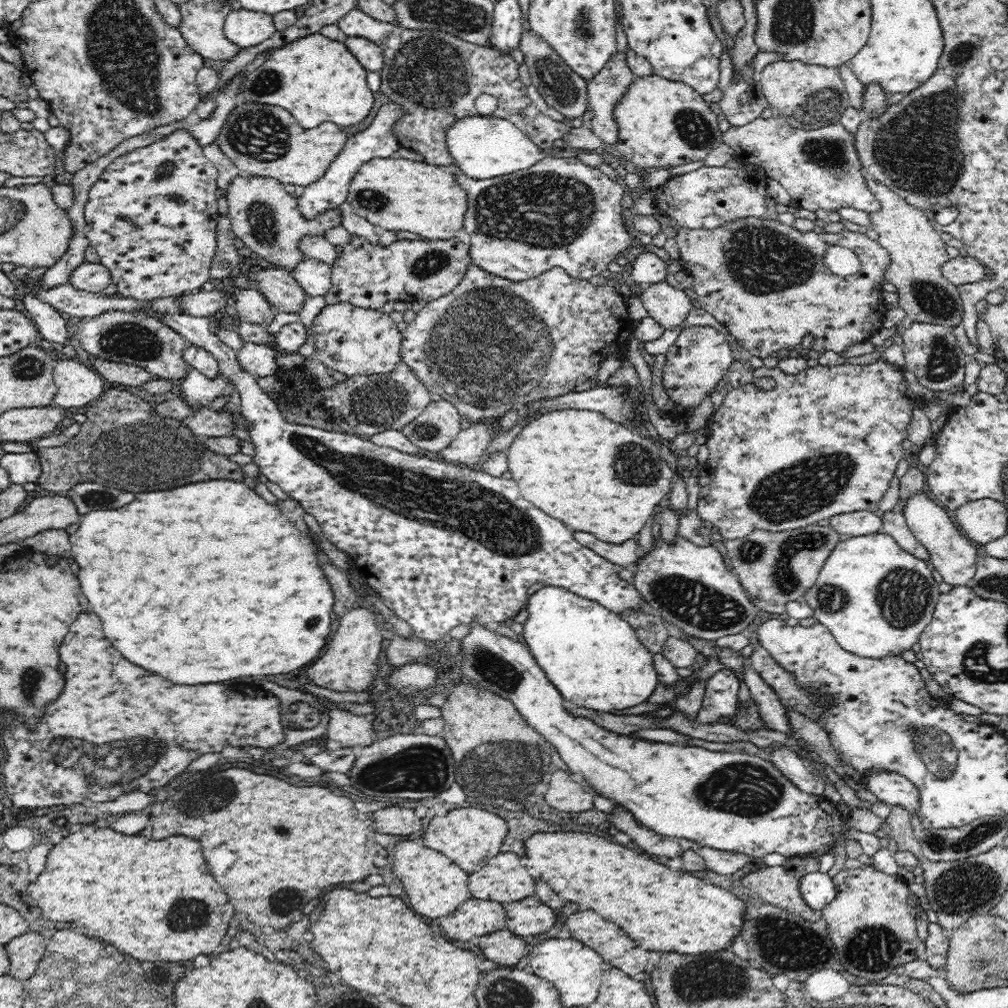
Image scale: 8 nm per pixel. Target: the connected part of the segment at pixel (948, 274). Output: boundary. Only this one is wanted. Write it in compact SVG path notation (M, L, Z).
M964 252L944 262L940 266L940 271L942 271L944 278L948 279L948 282L957 287L961 284L974 283L986 278L984 265L976 260L976 257L970 257Z

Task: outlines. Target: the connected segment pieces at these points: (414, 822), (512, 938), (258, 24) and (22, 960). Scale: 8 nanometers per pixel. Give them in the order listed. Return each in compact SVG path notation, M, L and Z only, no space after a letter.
M388 806L374 812L374 828L380 834L408 836L408 834L412 835L412 832L418 832L420 827L420 819L410 808Z
M508 928L479 936L477 948L478 952L484 952L483 958L488 958L492 962L512 966L518 964L524 956L528 956L530 948L526 946L528 940L524 937L512 934Z
M242 9L228 14L223 29L224 37L241 49L258 46L277 31L272 15Z
M26 932L7 942L4 947L9 956L9 970L6 974L24 982L30 979L44 956L49 938Z

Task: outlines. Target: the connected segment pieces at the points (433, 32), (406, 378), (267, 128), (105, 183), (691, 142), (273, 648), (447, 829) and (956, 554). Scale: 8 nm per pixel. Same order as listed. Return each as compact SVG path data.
M351 9L339 22L338 27L343 36L366 38L380 47L384 55L384 68L378 71L380 84L378 91L383 103L400 105L401 113L392 122L392 133L400 148L408 148L424 157L424 162L436 166L456 164L447 145L447 132L450 126L461 118L480 115L476 111L476 98L480 94L491 94L499 101L498 108L490 115L513 122L524 134L527 134L544 152L553 151L554 140L562 139L571 125L567 121L556 121L533 106L527 95L526 87L518 78L519 62L508 52L501 52L490 46L480 46L466 42L453 34L435 28L404 28L394 23L381 22L371 18L360 10Z
M403 361L396 364L396 369L390 374L352 376L345 381L339 382L334 390L321 390L318 386L316 386L315 390L317 390L316 394L311 396L312 398L325 405L328 411L338 409L343 420L352 427L351 433L367 438L382 433L384 430L395 429L400 431L406 424L412 423L412 420L417 418L436 399Z
M239 102L228 115L216 144L243 175L268 177L301 188L322 178L331 162L338 158L348 134L332 122L304 130L286 110L278 106Z
M176 131L158 142L117 157L89 190L84 204L86 238L101 256L122 297L150 302L208 288L216 252L218 169L204 156L203 148L188 131Z
M658 74L634 76L628 92L614 104L614 121L618 138L613 145L622 157L640 168L670 168L691 162L704 161L704 158L723 143L722 132L718 129L718 117L708 107L702 95L682 82L668 80Z
M212 479L186 484L172 490L136 494L136 500L118 510L96 510L81 515L76 532L70 535L72 557L80 566L80 586L90 600L92 610L100 616L106 638L136 666L152 670L176 684L214 684L242 676L272 676L292 672L312 662L324 651L330 634L330 614L334 606L332 588L314 558L314 548L304 532L296 532L294 524L254 494L243 481Z
M476 807L458 808L451 809L446 816L433 817L424 832L421 844L444 854L444 857L448 857L470 876L480 871L490 858L501 854L500 847L507 832L506 822L496 814Z
M925 493L912 496L908 504L903 508L902 514L906 519L912 534L918 542L930 553L928 563L940 581L953 587L967 586L973 580L977 569L976 546L954 525L944 506L935 504Z

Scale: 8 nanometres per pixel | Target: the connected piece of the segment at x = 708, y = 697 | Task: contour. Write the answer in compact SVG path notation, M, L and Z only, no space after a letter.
M723 668L712 674L704 686L703 701L695 721L706 725L724 723L735 726L739 713L738 689L739 682L732 671Z

